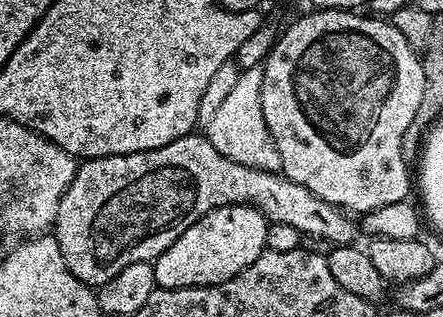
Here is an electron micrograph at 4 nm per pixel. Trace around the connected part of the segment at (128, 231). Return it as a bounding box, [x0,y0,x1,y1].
[55,134,359,286]

